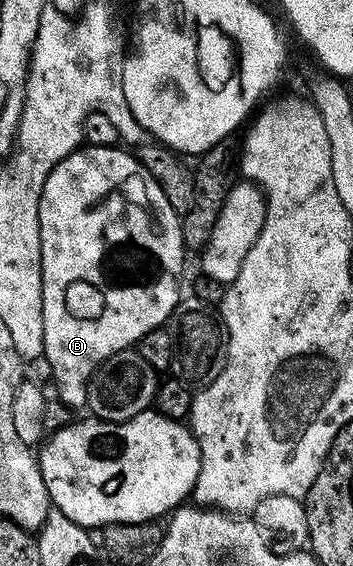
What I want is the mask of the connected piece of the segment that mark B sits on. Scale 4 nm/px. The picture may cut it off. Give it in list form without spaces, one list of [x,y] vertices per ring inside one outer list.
[[[91,146],[77,147],[46,178],[40,195],[38,206],[38,226],[40,227],[40,249],[42,250],[42,330],[44,331],[44,355],[52,367],[52,376],[56,379],[55,395],[67,408],[73,410],[83,409],[88,402],[88,381],[96,372],[96,367],[103,360],[110,358],[115,352],[123,348],[136,346],[141,338],[155,328],[161,327],[172,315],[176,303],[182,298],[180,292],[180,275],[184,272],[184,256],[186,249],[183,242],[183,226],[181,213],[166,202],[166,194],[162,194],[162,186],[150,178],[146,169],[136,161],[131,151],[120,146],[111,148],[94,148]]]

